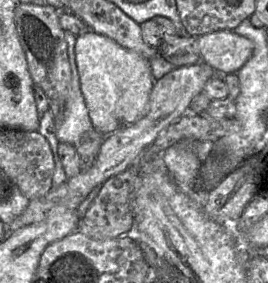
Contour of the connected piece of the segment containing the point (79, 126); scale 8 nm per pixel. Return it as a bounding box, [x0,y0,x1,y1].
[56,31,94,145]

